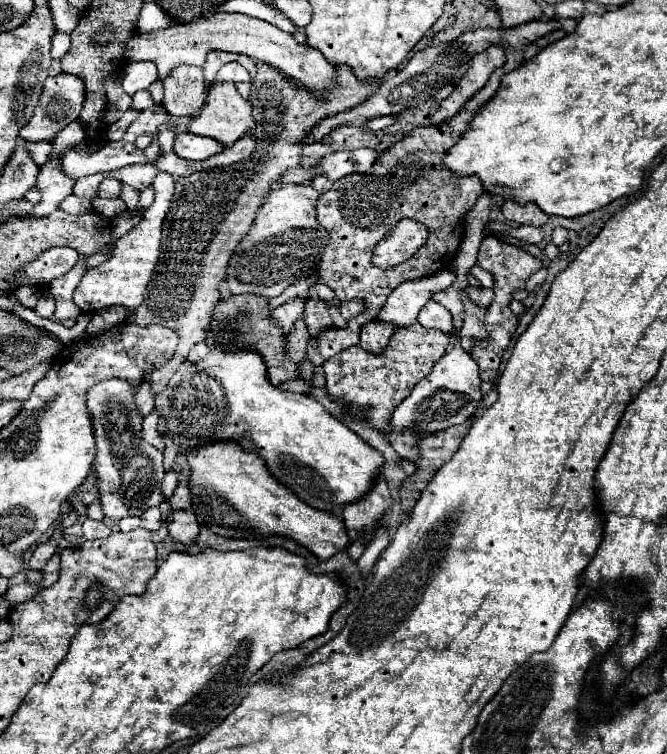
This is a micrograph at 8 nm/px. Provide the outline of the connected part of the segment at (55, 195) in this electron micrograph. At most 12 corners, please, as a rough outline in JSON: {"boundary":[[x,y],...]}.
{"boundary":[[62,158],[40,166],[36,188],[42,202],[34,216],[60,206],[72,194],[74,178],[62,170]]}

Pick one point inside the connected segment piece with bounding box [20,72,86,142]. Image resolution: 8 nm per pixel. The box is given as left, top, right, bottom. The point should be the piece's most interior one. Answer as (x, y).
(62, 98)

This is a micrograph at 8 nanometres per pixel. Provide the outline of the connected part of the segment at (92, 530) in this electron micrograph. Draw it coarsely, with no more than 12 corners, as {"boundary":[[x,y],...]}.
{"boundary":[[86,518],[84,538],[108,538],[110,528],[104,522]]}

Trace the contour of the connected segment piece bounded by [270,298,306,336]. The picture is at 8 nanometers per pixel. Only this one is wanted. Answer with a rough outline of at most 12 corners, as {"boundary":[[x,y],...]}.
{"boundary":[[292,298],[270,312],[288,336],[294,322],[306,318],[306,300]]}

